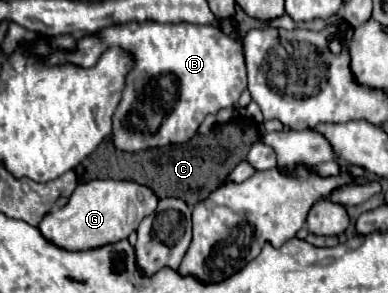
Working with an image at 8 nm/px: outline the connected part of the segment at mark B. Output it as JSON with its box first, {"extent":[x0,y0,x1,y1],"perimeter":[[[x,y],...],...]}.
{"extent":[33,21,247,151],"perimeter":[[[155,21],[123,23],[79,37],[75,53],[51,53],[45,41],[39,41],[33,53],[45,55],[53,65],[69,59],[79,67],[91,67],[99,55],[113,45],[135,55],[135,67],[127,75],[123,99],[113,115],[113,143],[121,151],[185,143],[197,133],[197,127],[209,113],[235,107],[241,91],[247,89],[241,41],[211,25],[163,25]]]}

